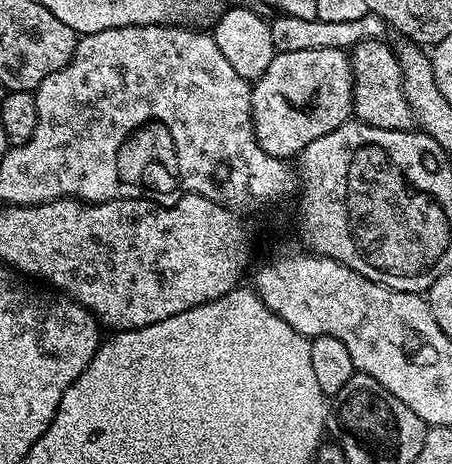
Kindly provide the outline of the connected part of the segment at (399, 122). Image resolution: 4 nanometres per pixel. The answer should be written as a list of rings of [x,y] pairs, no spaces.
[[[384,40],[364,41],[353,46],[349,62],[353,68],[353,113],[356,120],[364,121],[366,125],[371,127],[379,127],[380,129],[394,129],[395,131],[403,131],[404,129],[412,130],[415,122],[413,120],[413,112],[407,103],[407,95],[403,91],[403,77],[401,68],[397,63],[397,54],[392,48],[385,46]]]

